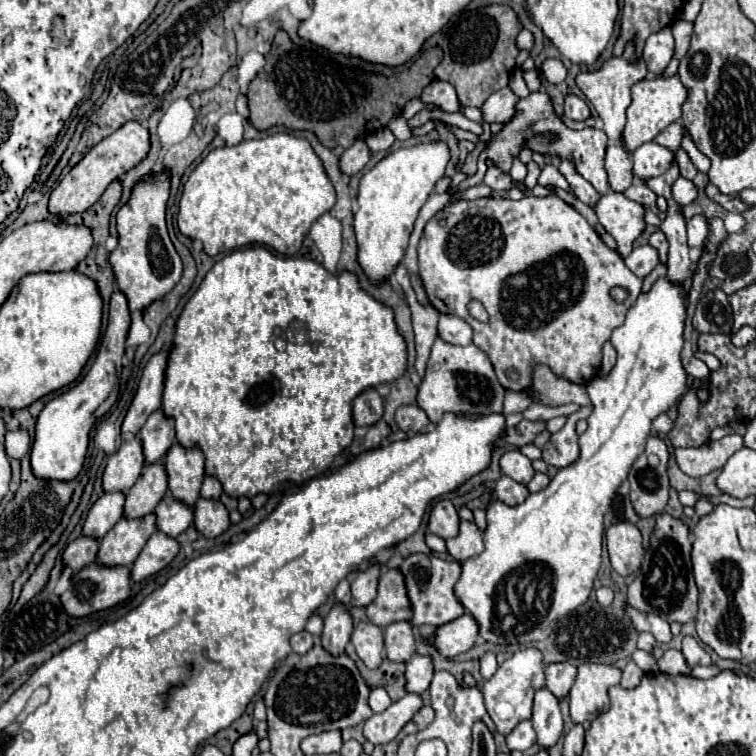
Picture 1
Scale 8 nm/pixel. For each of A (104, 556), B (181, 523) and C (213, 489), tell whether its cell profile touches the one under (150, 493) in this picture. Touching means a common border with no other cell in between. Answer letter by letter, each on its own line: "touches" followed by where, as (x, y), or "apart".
A: touches (138, 517)
B: touches (159, 501)
C: apart

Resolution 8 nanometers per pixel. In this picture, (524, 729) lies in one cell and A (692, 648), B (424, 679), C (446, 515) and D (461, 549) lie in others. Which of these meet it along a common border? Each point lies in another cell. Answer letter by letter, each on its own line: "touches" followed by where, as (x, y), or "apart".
A: apart
B: apart
C: apart
D: apart

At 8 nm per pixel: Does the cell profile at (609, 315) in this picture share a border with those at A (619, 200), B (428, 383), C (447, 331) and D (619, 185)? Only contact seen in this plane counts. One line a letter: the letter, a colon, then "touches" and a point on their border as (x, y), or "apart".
A: touches (619, 254)
B: touches (491, 365)
C: touches (464, 320)
D: apart

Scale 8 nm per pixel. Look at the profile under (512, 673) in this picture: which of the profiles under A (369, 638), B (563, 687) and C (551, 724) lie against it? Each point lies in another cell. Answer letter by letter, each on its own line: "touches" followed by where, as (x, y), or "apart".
A: apart
B: touches (544, 675)
C: touches (532, 700)

